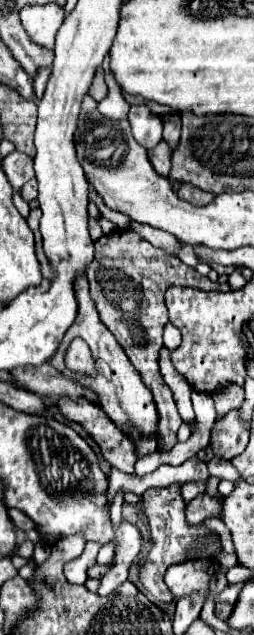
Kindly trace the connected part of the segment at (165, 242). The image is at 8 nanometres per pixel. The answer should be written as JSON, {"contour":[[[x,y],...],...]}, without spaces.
{"contour":[[[130,221],[130,225],[128,225],[128,231],[134,231],[134,233],[138,233],[142,239],[150,241],[154,247],[158,247],[158,249],[164,249],[164,251],[166,251],[166,253],[170,253],[170,255],[178,253],[178,251],[184,247],[184,243],[182,243],[182,241],[178,241],[178,239],[176,239],[172,233],[158,231],[158,229],[154,229],[154,227],[150,227],[150,225],[142,225],[142,223]]]}

